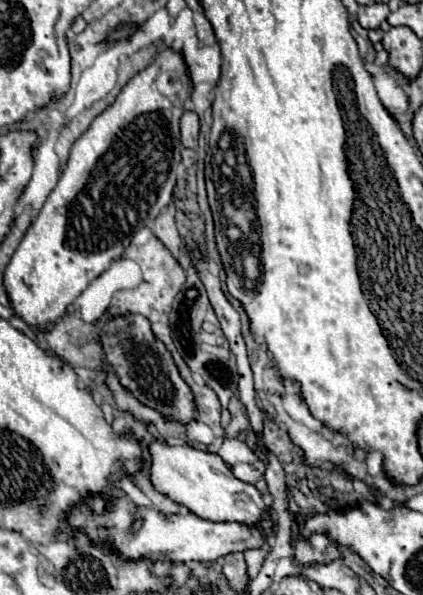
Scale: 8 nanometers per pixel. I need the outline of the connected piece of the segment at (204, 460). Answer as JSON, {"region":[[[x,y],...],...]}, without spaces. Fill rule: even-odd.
{"region":[[[164,440],[150,442],[148,450],[152,456],[152,486],[170,500],[186,506],[192,514],[214,522],[242,524],[256,524],[264,514],[270,514],[270,508],[262,502],[260,492],[252,484],[234,478],[234,474],[218,454],[204,452],[192,446],[172,446]]]}

